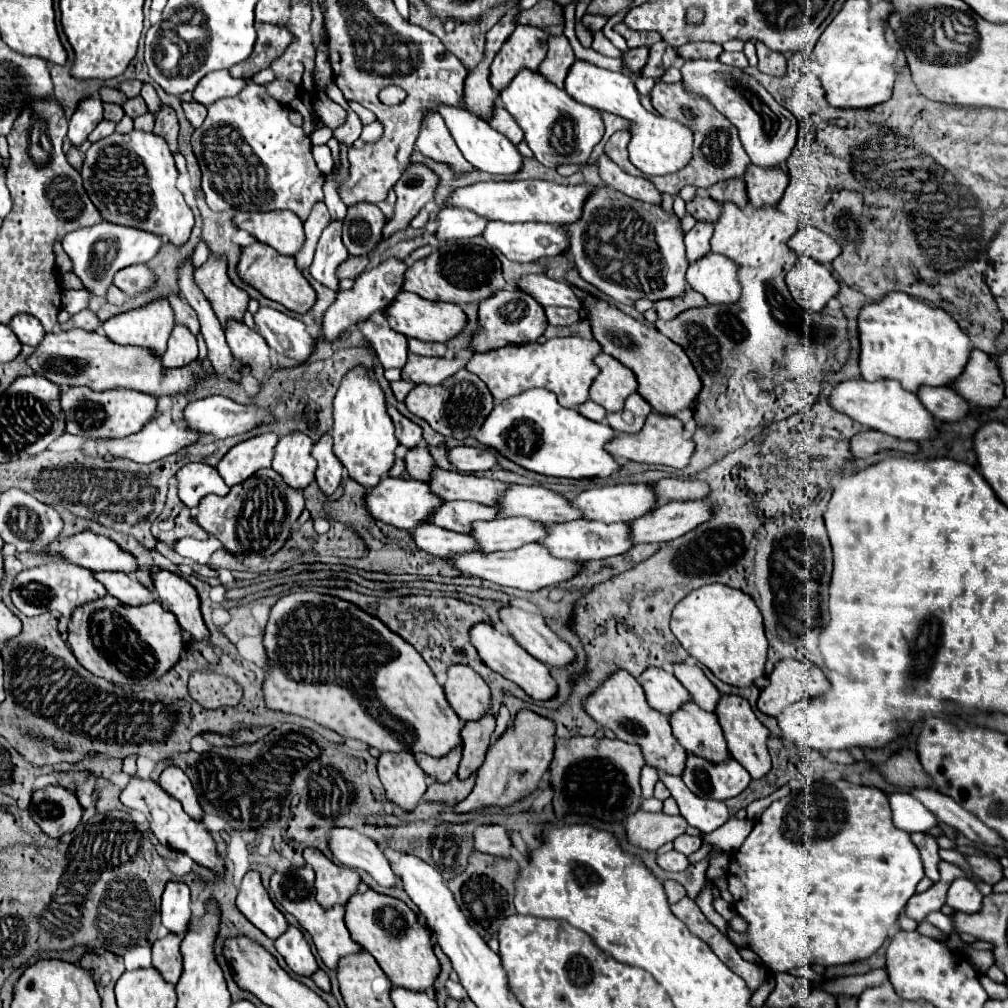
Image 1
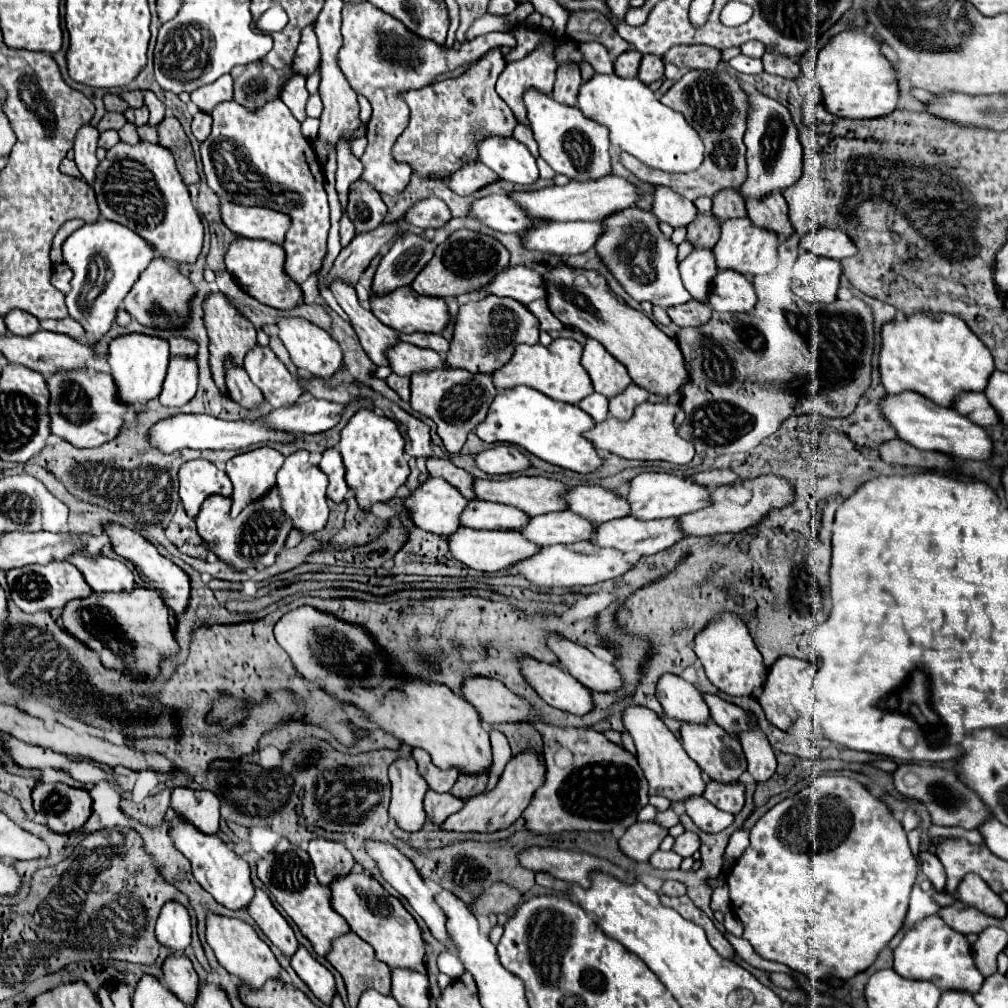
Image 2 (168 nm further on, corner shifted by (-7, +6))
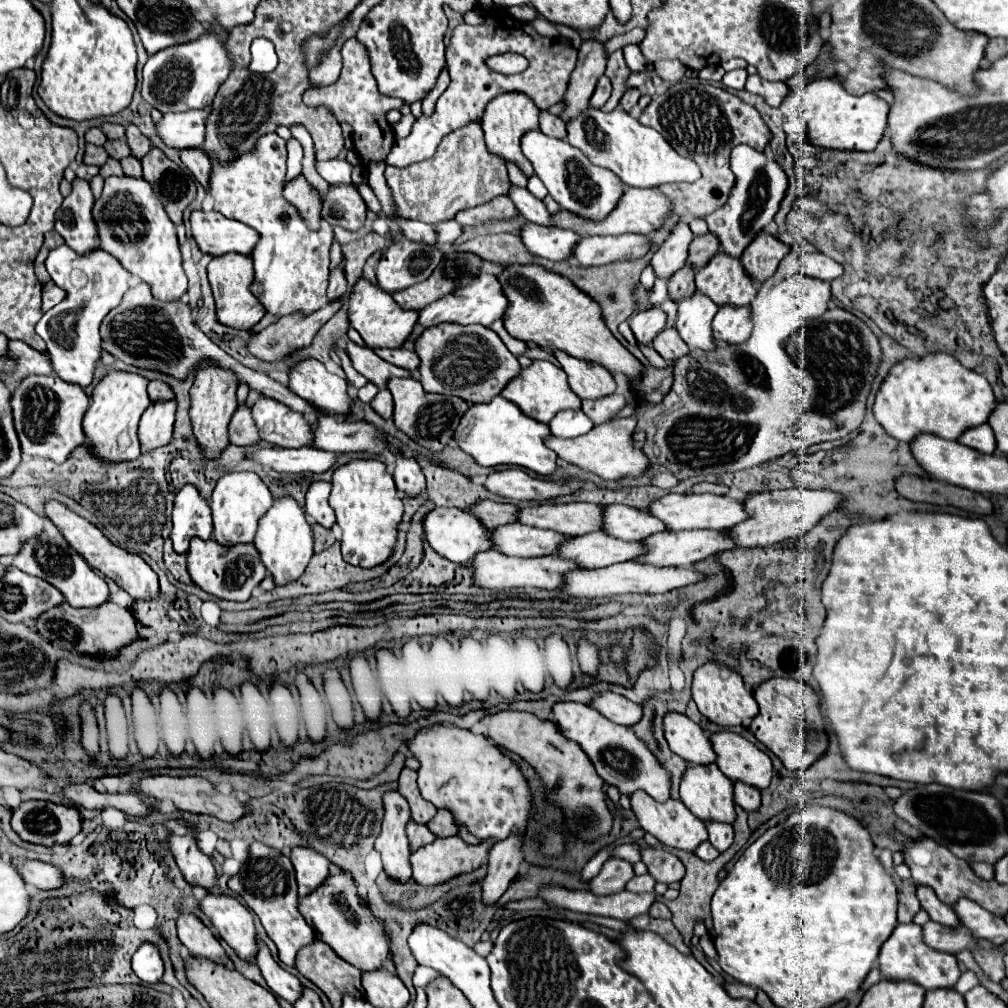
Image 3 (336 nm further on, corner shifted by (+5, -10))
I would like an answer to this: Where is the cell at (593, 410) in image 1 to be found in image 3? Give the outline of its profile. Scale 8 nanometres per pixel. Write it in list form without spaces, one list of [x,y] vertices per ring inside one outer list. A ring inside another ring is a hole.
[[[564,410],[558,412],[554,420],[550,420],[550,430],[558,438],[576,438],[580,434],[590,432],[592,426],[592,420],[588,420],[582,410]]]

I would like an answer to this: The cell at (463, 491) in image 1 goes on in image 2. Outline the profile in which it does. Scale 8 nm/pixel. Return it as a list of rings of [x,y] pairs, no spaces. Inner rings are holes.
[[[514,476],[514,478],[506,478],[506,480],[494,480],[494,482],[476,480],[474,482],[474,490],[476,490],[480,500],[510,504],[510,506],[520,508],[528,516],[560,512],[560,510],[568,508],[566,500],[564,500],[564,494],[568,492],[568,486],[558,482],[558,480],[550,480],[550,478],[542,478],[542,476]]]

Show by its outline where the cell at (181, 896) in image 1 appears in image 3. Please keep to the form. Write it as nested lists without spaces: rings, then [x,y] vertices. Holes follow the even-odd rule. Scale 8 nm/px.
[[[144,942],[132,956],[132,968],[142,982],[146,984],[160,982],[164,976],[164,962],[162,962],[158,946],[154,946],[152,942],[150,944]]]

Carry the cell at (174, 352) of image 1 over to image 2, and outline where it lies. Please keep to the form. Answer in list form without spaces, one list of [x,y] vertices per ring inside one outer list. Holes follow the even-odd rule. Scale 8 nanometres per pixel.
[[[172,358],[168,366],[168,374],[160,392],[160,404],[168,408],[178,408],[188,404],[198,390],[198,366],[196,360]]]

